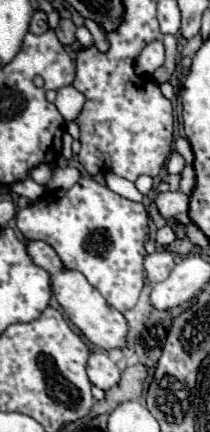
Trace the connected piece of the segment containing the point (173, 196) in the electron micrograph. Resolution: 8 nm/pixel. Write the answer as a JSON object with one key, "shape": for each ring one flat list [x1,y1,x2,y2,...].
{"shape":[[167,191,167,193,159,193,157,199,157,209,159,213,169,219,169,217,175,217,177,213,187,213,189,211,189,197,181,191,173,193,173,191]]}

